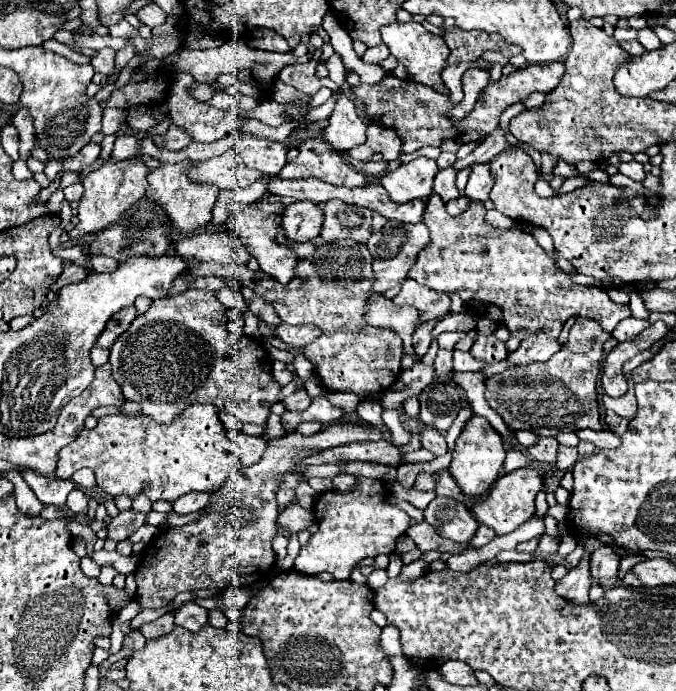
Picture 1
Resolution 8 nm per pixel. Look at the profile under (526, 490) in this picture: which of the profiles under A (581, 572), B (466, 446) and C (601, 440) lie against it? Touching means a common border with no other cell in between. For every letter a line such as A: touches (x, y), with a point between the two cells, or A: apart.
A: apart
B: touches (489, 488)
C: apart

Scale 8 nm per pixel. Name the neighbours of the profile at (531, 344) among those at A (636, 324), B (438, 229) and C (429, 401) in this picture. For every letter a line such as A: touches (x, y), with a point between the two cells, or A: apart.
A: apart
B: touches (544, 332)
C: apart

